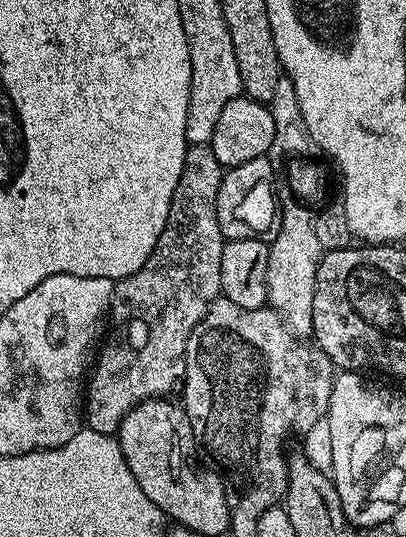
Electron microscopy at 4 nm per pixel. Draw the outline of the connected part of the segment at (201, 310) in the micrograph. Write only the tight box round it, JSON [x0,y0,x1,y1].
[83,144,225,436]

